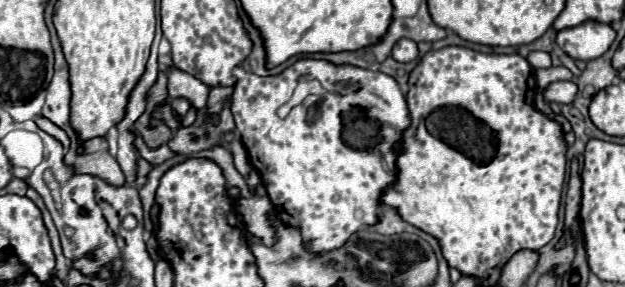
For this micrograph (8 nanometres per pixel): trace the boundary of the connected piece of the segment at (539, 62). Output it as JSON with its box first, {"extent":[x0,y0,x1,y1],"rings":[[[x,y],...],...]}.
{"extent":[527,52,551,70],"rings":[[[531,52],[527,56],[527,62],[531,64],[533,70],[539,70],[539,68],[551,68],[551,56],[547,52]]]}

